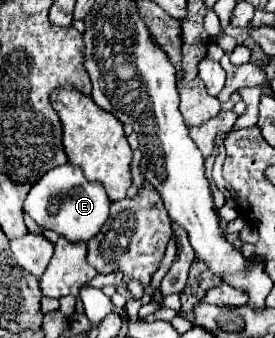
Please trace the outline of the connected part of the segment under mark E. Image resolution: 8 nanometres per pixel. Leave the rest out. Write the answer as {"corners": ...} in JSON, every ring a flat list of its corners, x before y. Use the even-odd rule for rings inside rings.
{"corners":[[62,165,62,167,54,167,50,169,28,193,26,201,24,201,24,211,42,227,56,231,58,235,64,235,68,241,90,241,106,223,108,219,108,195,106,191,98,185,98,183,90,183,84,173,80,171,80,167,74,165],[52,195,60,195,64,197,62,207,56,213,50,213,50,197]]}

